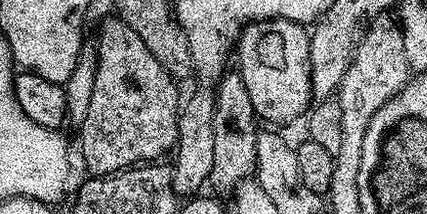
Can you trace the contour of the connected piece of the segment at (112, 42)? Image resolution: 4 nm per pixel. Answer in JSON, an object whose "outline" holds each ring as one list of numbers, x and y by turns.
{"outline":[[111,17,105,21,100,27,100,44,96,47,96,72,90,75,90,81,94,85,94,94,90,96,90,109,86,109,86,117,80,124,78,124,78,131,80,131,80,151,78,151,79,158,84,159,85,165,93,176,103,177,106,175,114,175,118,171,126,171,130,167,135,167,136,164,146,164,153,161,160,161,165,158,164,154,171,152,176,146,176,120,178,118,178,108,181,106,182,97,176,92,178,83,172,79,170,73,166,71,154,59,154,54,146,49,145,42,138,37,138,33,134,29,130,29,126,22,117,17]]}

